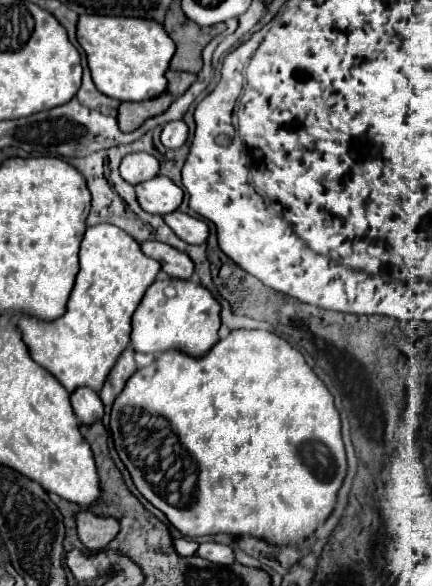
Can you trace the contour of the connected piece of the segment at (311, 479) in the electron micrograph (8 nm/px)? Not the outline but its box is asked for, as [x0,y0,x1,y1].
[110,330,346,546]

